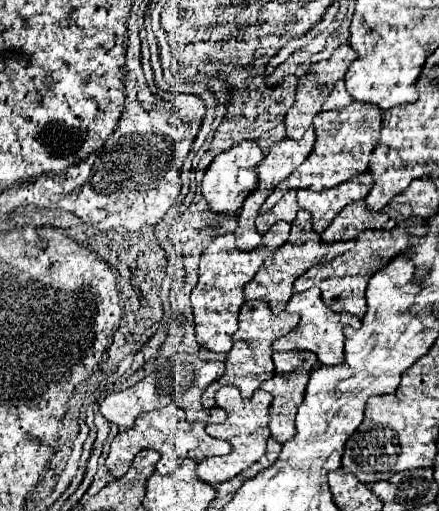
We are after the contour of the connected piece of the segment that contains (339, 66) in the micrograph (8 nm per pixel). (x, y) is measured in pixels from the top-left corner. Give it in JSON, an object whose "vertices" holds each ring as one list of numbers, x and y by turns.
{"vertices":[[343,44,343,46,339,46,339,48,333,52,333,56,331,56,327,62,311,64,309,74,305,74,305,76,299,80,295,104,291,106,291,110,289,110,287,116,285,116,285,128,287,128,287,136,289,136,289,138,299,140,299,138,303,136,303,132,313,124,313,118,319,114,321,104,327,100,327,96,329,96,329,92,333,90,335,82,345,76,349,64,351,64,355,58,357,58,357,52,355,52,349,44]]}

